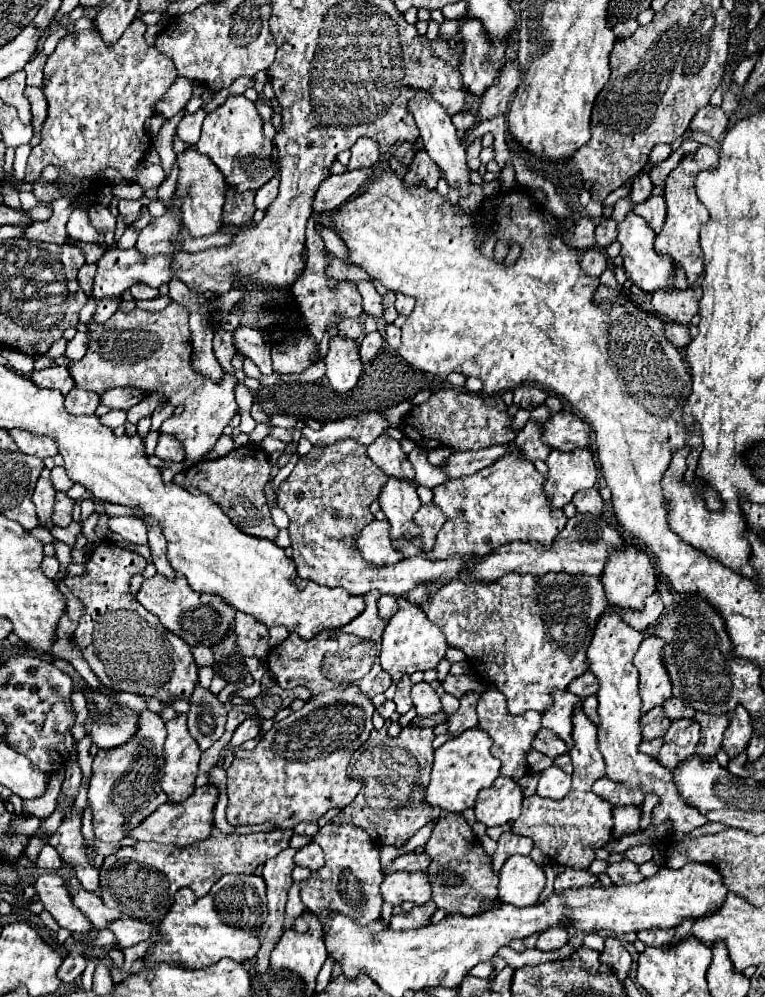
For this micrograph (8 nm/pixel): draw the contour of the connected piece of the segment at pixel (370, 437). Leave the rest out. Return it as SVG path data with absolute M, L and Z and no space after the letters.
M363 413L357 417L323 423L323 427L319 431L305 425L301 429L301 437L309 439L313 445L327 445L327 443L335 443L335 441L347 439L347 437L351 437L363 445L371 445L377 439L377 435L385 431L385 427L389 427L389 421L385 417L381 417L379 413Z

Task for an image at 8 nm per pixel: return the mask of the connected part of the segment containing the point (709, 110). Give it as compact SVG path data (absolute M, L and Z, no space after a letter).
M707 105L707 107L701 107L701 111L697 111L697 115L693 117L693 123L689 123L689 131L707 133L713 139L721 139L727 125L729 121L727 121L727 115L723 115L723 109Z

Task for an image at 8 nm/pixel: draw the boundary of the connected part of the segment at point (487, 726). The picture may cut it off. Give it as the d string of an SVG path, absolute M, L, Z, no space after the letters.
M487 689L479 703L477 703L477 715L479 715L479 729L486 731L493 739L491 753L501 761L501 775L511 775L515 779L523 777L527 773L527 753L531 751L531 743L541 729L541 711L527 711L525 715L509 715L505 705L505 695L499 695L497 689Z

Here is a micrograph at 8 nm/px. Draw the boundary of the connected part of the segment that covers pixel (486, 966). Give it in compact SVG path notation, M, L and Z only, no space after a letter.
M491 961L481 962L473 967L468 975L472 975L478 978L488 979L490 974L494 971L495 965Z

